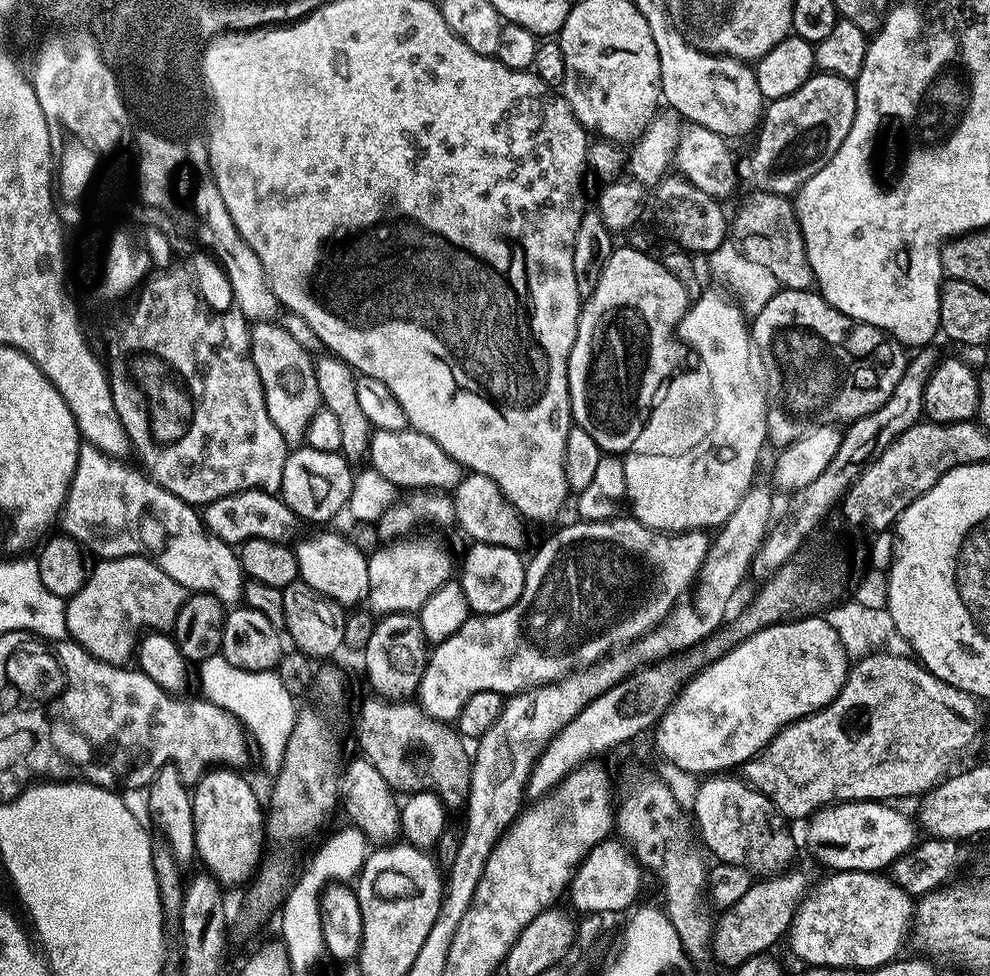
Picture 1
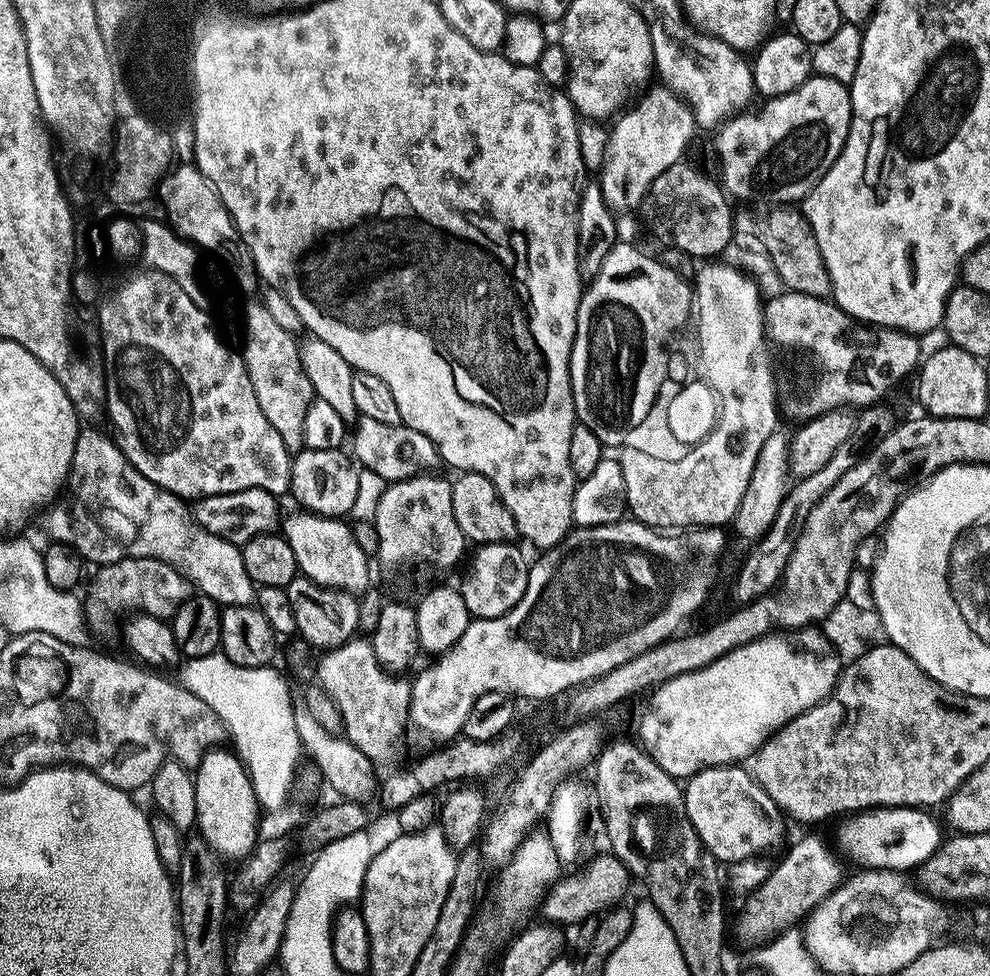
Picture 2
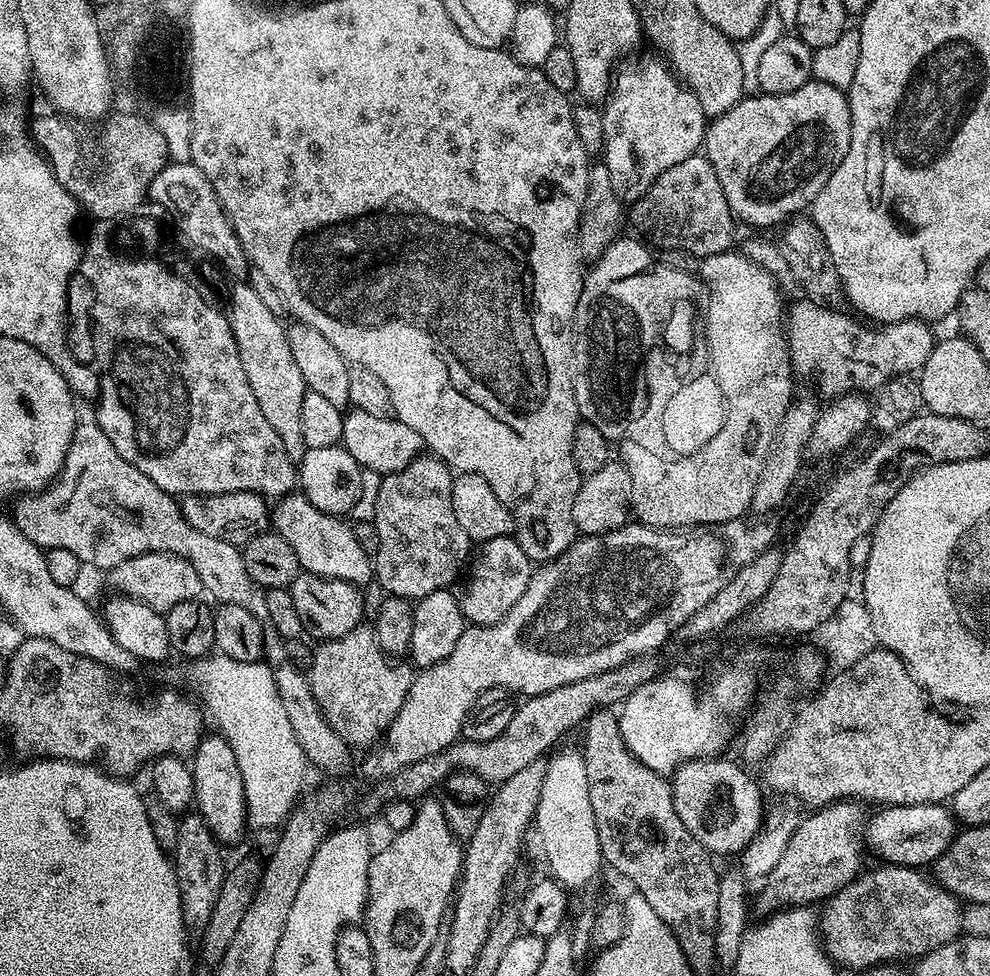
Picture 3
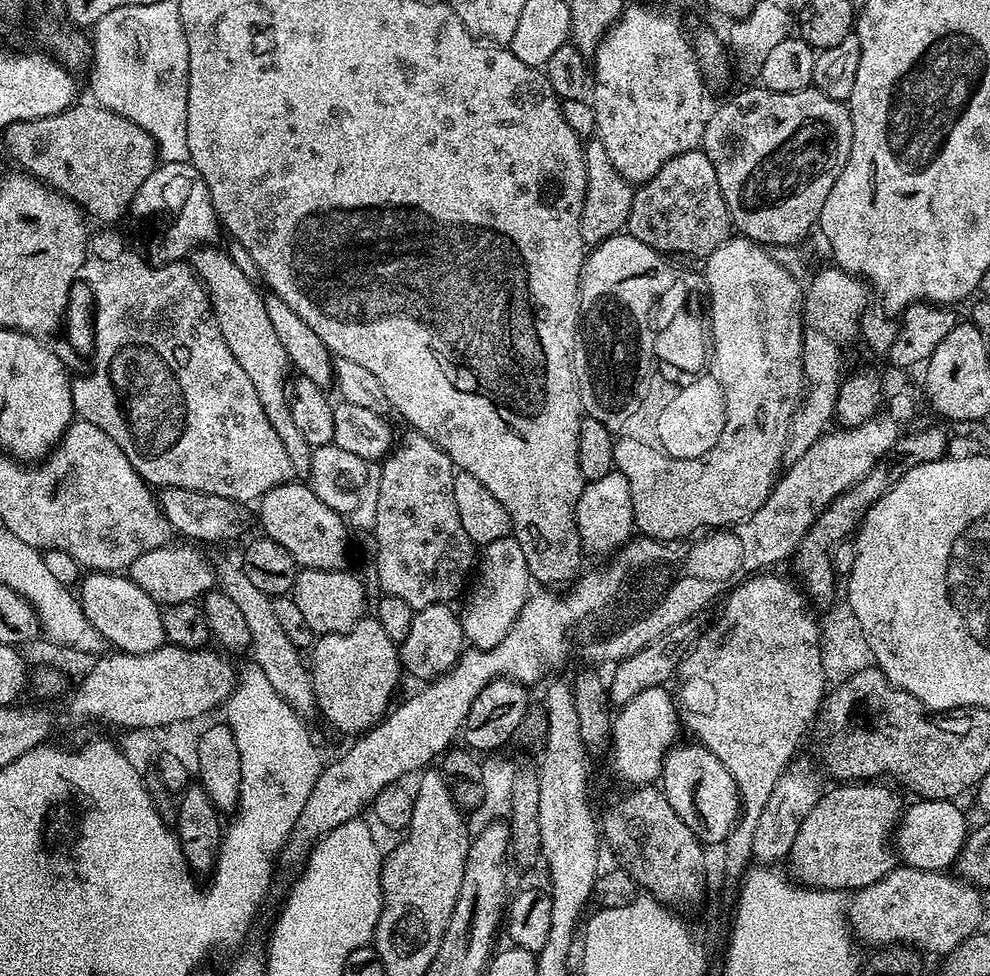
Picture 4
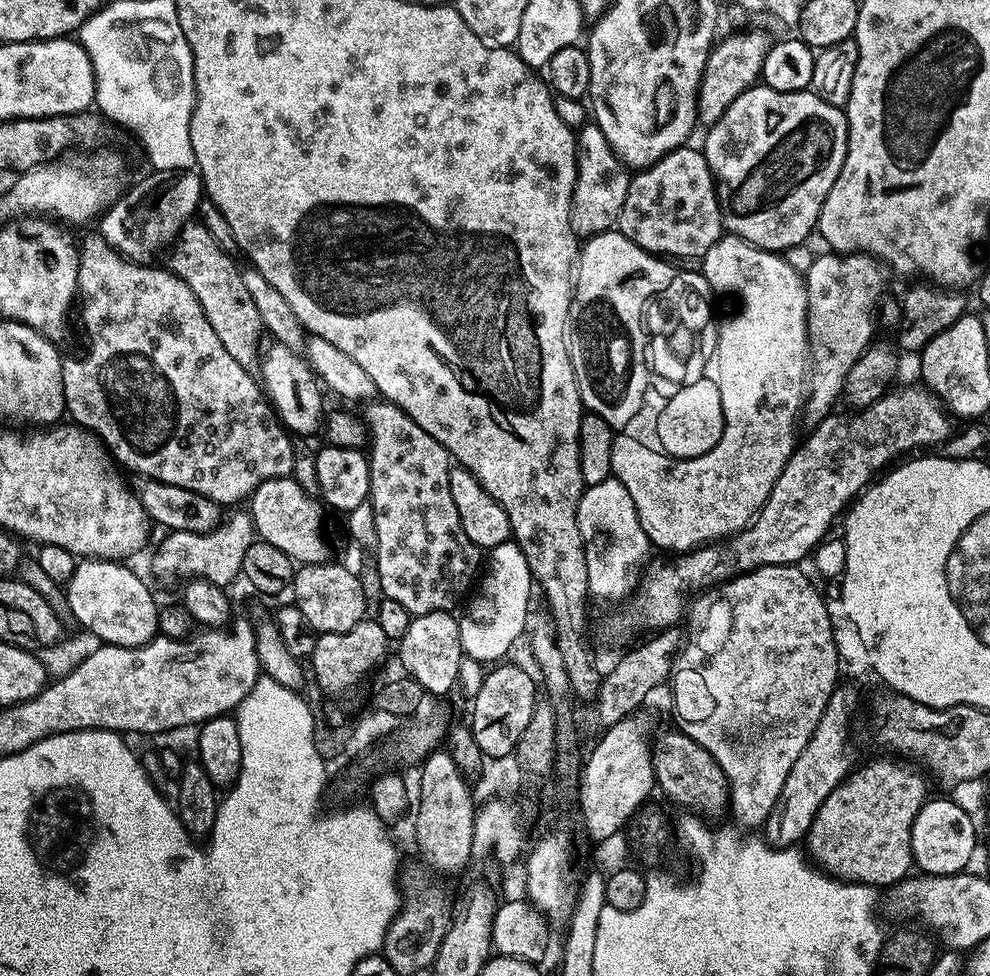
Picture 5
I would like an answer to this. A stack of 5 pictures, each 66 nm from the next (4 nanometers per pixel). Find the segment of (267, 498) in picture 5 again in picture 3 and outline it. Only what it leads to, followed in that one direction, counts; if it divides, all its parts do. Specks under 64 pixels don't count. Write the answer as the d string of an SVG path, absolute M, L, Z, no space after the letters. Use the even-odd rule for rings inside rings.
M300 492L281 497L277 504L270 516L273 529L295 550L303 571L348 581L357 586L364 586L364 583L373 579L374 566L369 551L367 554L345 519L318 510Z

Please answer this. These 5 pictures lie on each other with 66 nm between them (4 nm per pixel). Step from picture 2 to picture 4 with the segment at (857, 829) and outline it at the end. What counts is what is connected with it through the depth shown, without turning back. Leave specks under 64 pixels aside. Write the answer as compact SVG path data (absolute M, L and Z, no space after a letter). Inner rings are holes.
M917 799L916 804L907 805L906 811L901 815L894 833L894 848L899 859L909 868L926 870L927 872L944 872L955 865L964 843L968 840L970 823L964 817L964 812L959 808L959 803L950 800L925 800Z

